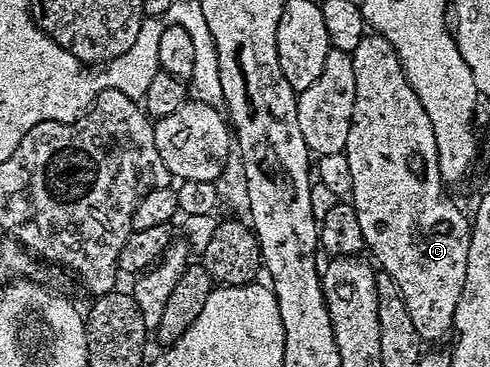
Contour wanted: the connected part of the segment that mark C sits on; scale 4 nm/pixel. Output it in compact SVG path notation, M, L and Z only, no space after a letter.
M369 32L362 37L358 47L354 48L351 54L354 63L354 115L350 123L350 135L346 135L346 147L343 152L348 157L350 167L357 178L376 177L376 201L353 200L351 204L354 211L357 212L367 252L372 252L376 256L377 262L375 261L375 264L386 275L390 275L390 279L394 279L394 283L406 303L406 311L410 311L414 331L418 331L421 342L436 341L439 337L446 336L447 333L449 336L454 311L458 307L458 295L462 295L462 283L466 283L466 251L470 251L470 239L472 238L470 221L466 213L464 217L463 211L444 194L446 186L438 171L438 147L434 143L434 129L430 127L430 119L427 118L426 111L422 111L422 103L418 103L418 95L414 95L414 87L410 87L410 83L402 71L402 63L398 59L394 47L379 33Z

